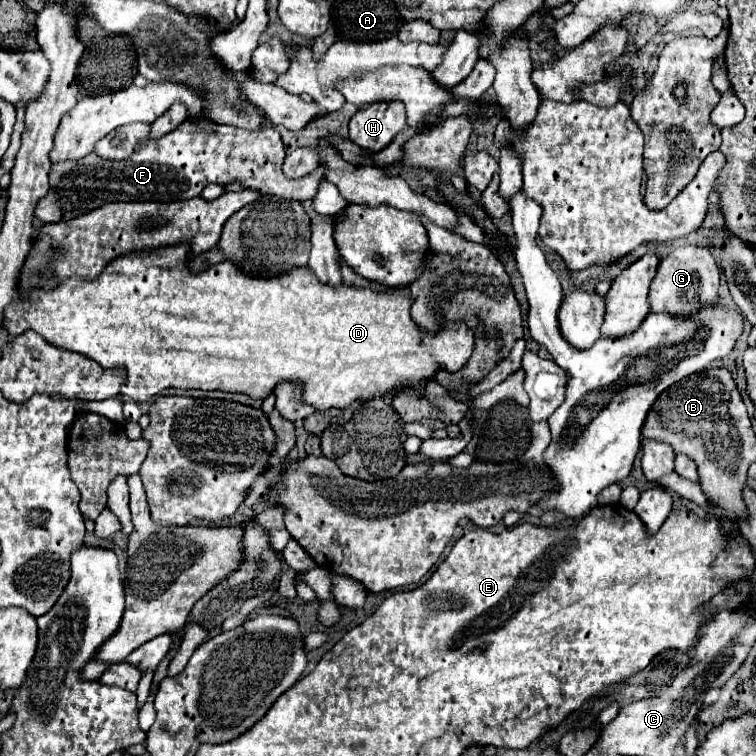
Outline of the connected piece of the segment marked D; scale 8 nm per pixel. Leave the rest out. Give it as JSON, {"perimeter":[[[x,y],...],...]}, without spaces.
{"perimeter":[[[176,243],[176,245],[158,247],[152,251],[134,251],[134,253],[122,255],[122,257],[114,259],[110,265],[106,265],[106,269],[96,279],[90,279],[90,281],[86,281],[86,277],[70,277],[70,279],[60,281],[52,291],[32,289],[32,291],[28,291],[26,297],[20,291],[16,291],[10,305],[4,309],[2,327],[8,331],[10,339],[14,339],[16,335],[22,335],[22,331],[32,329],[32,331],[40,333],[50,345],[82,353],[82,355],[94,359],[104,369],[114,369],[114,367],[124,369],[126,381],[120,389],[120,395],[126,399],[132,399],[136,403],[148,401],[170,387],[202,389],[202,391],[218,389],[218,391],[230,391],[230,393],[244,393],[252,399],[266,399],[268,395],[274,393],[278,383],[286,381],[286,383],[294,383],[294,385],[302,387],[302,403],[312,405],[316,411],[324,413],[332,407],[344,409],[344,407],[352,405],[354,401],[370,401],[376,397],[392,399],[402,389],[420,389],[424,395],[426,383],[430,379],[434,379],[440,369],[456,373],[466,365],[466,361],[470,359],[470,355],[474,351],[474,331],[466,323],[460,323],[460,321],[442,321],[440,331],[436,335],[430,335],[414,323],[414,319],[410,317],[410,305],[412,305],[412,297],[410,297],[408,287],[392,287],[390,293],[374,293],[374,289],[354,289],[354,285],[346,285],[346,283],[332,287],[332,285],[320,283],[320,279],[314,275],[314,271],[310,267],[290,269],[290,271],[274,275],[274,277],[250,277],[248,273],[242,273],[242,269],[238,269],[238,265],[234,265],[234,261],[220,261],[220,263],[212,265],[210,269],[194,273],[190,269],[190,245]]]}

